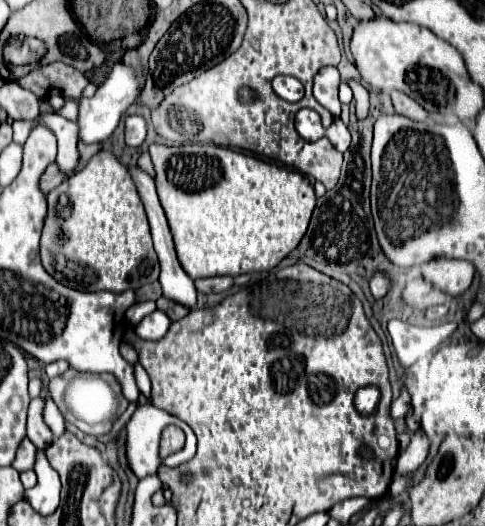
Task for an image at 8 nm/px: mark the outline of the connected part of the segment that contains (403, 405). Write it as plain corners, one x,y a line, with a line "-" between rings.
403,387
403,389
401,389
399,399
395,399
395,401
391,403
391,417
393,417
393,419
405,417
405,415
407,415
407,411
409,411
409,403
411,403
411,397
409,397
407,389

